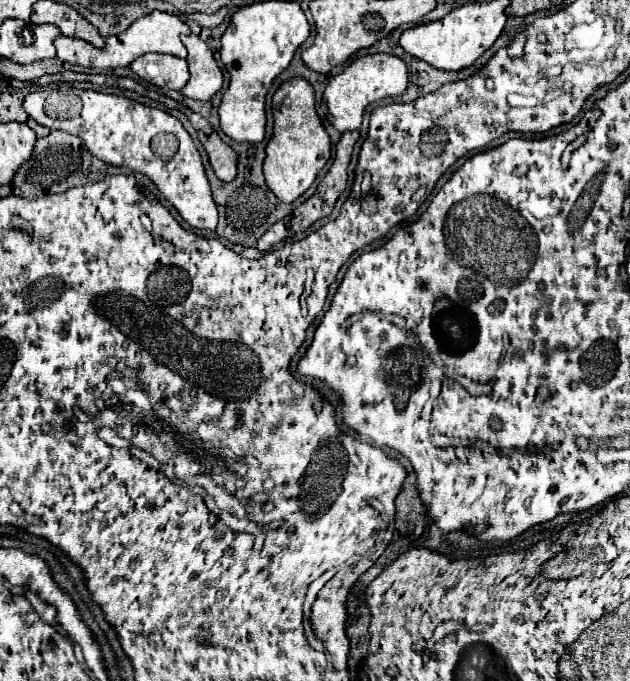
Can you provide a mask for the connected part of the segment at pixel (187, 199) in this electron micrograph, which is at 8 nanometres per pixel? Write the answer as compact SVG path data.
M59 88L27 94L23 110L41 126L59 128L69 134L81 136L89 152L99 160L113 166L127 166L133 162L133 170L147 174L161 194L177 208L177 212L193 228L215 230L217 204L211 196L211 186L189 132L171 114L143 106L125 96L101 94L81 88Z

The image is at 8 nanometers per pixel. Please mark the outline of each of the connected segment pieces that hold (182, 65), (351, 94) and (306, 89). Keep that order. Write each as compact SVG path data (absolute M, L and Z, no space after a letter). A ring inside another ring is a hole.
M143 54L131 64L131 70L159 88L181 90L189 80L187 60L169 54Z
M391 54L359 56L341 74L331 78L323 92L327 110L329 110L329 122L339 132L357 130L361 126L365 106L383 98L401 96L405 90L407 90L407 66L401 58L391 56Z
M291 78L283 82L273 94L273 136L267 144L267 158L263 164L265 182L281 202L297 200L317 178L331 156L331 138L315 110L315 90L305 78Z

